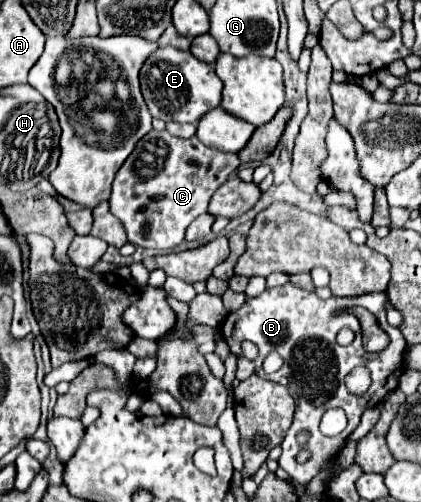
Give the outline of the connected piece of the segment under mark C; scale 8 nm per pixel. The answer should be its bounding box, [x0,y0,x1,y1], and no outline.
[109,130,237,250]

